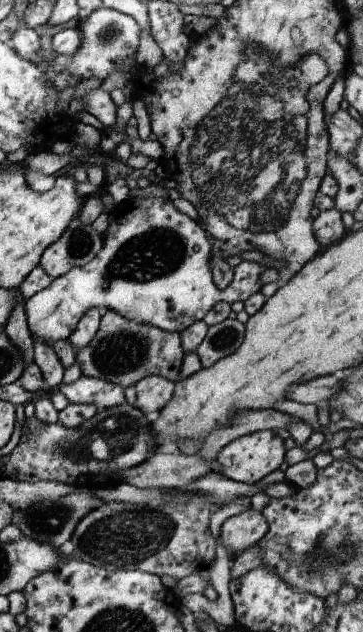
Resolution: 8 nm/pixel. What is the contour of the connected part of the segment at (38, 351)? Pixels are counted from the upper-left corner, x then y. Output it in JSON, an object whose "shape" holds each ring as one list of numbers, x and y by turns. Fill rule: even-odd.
{"shape":[[34,338,34,346,35,354,33,358,42,372,45,389,51,392,57,390,63,383,63,376,65,376,63,364,54,352,54,348,49,344]]}

